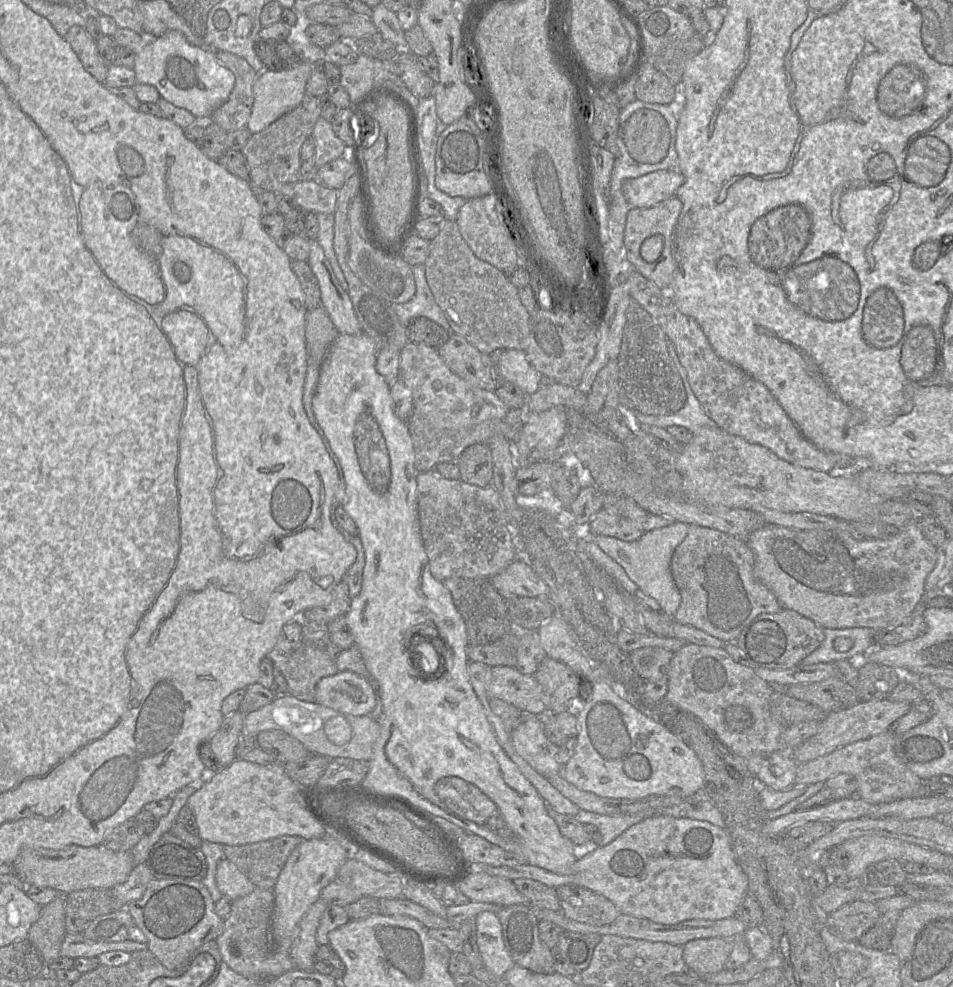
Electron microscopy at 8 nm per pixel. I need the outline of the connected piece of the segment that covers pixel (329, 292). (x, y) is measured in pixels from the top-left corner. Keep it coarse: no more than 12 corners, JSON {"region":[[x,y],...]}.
{"region":[[309,240],[307,263],[321,306],[339,334],[361,333],[350,297],[322,247]]}

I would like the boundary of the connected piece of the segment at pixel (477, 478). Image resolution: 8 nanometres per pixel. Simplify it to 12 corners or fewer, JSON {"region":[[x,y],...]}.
{"region":[[485,443],[466,447],[457,459],[460,479],[491,485],[493,461]]}

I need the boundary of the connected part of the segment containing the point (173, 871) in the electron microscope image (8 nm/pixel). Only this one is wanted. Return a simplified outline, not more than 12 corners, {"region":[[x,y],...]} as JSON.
{"region":[[164,833],[145,862],[156,879],[202,880],[203,852]]}

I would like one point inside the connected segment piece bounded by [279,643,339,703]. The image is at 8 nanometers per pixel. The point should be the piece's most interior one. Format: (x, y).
(307, 665)

